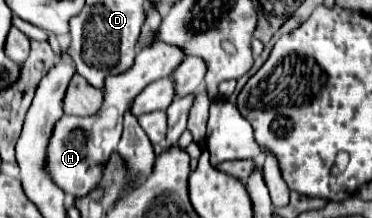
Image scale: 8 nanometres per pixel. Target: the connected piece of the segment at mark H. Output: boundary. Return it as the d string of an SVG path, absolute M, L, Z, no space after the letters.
M153 43L151 47L141 47L137 51L135 63L131 69L109 75L103 87L103 107L93 117L61 117L55 125L49 149L47 149L47 171L55 179L55 183L69 193L71 197L87 195L97 181L101 179L101 171L111 151L115 151L121 139L121 123L123 115L133 103L133 99L153 81L169 77L175 67L181 63L183 51L179 47L171 47L167 43Z

